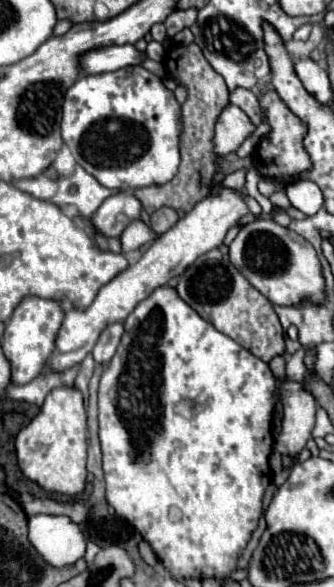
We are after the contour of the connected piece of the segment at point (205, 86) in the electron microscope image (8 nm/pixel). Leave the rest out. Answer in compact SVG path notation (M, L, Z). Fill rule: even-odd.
M177 45L163 59L167 73L171 73L179 83L185 83L189 89L189 97L183 103L183 135L181 135L181 167L173 181L165 185L153 185L137 189L135 195L141 199L143 209L151 215L161 207L175 207L177 211L189 213L197 201L209 195L213 187L213 175L219 169L219 155L213 151L213 135L215 123L221 111L229 105L229 91L223 77L209 65L203 57L203 51L197 45Z

